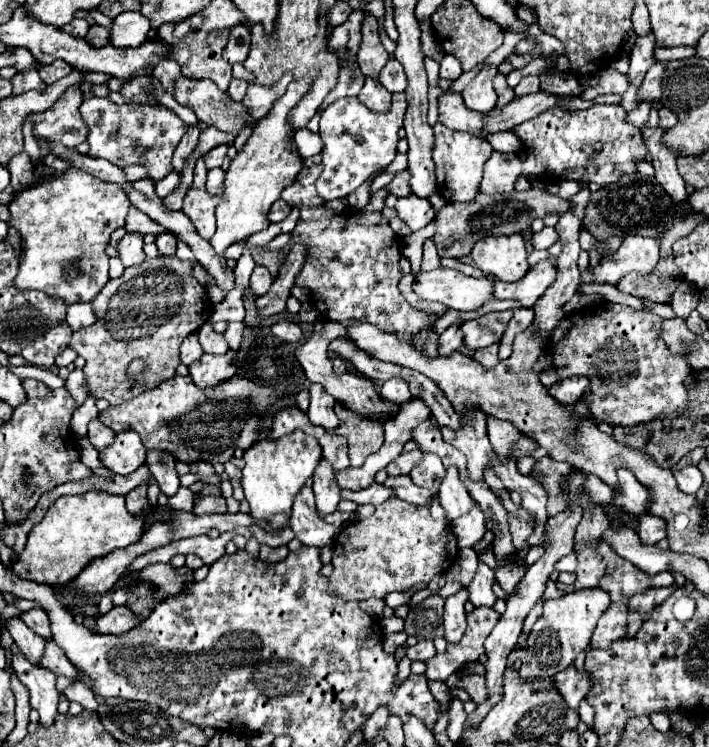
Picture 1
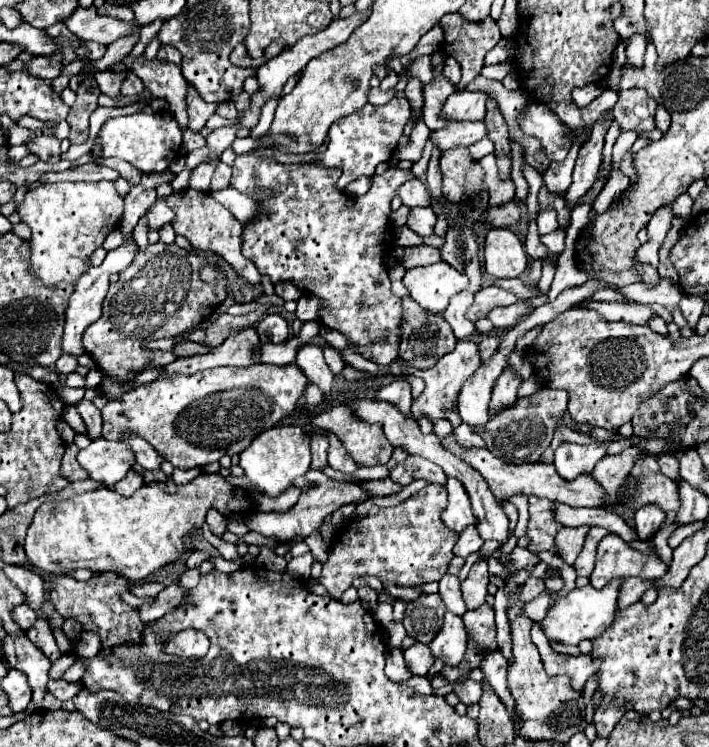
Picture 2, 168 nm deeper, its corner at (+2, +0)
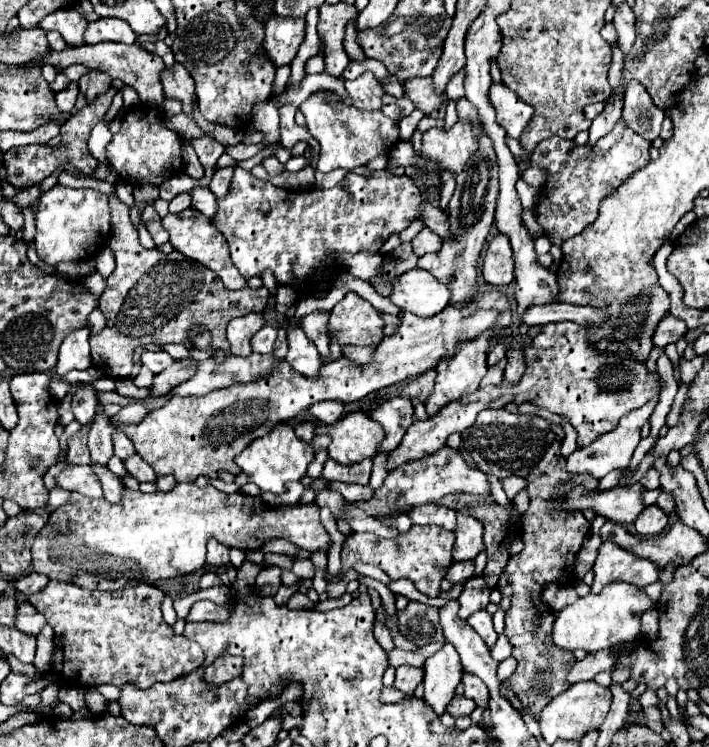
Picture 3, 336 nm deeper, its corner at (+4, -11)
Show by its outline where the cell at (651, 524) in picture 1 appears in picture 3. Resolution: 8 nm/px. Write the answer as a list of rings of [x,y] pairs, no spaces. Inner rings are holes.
[[[656,505],[646,507],[638,515],[638,519],[634,521],[634,527],[636,527],[638,535],[642,535],[642,537],[658,535],[666,529],[666,525],[668,525],[668,515],[664,511],[660,511],[660,507],[656,507]]]

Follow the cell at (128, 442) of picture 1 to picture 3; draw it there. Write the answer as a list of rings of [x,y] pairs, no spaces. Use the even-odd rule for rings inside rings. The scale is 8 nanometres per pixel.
[[[68,465],[56,477],[56,485],[62,489],[68,489],[68,491],[78,491],[78,493],[94,497],[94,499],[104,497],[100,479],[94,473],[92,465]]]

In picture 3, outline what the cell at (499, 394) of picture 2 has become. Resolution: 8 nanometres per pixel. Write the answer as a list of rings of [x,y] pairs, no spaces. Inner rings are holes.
[[[514,347],[512,351],[508,351],[506,357],[508,357],[508,365],[504,371],[504,381],[518,383],[520,377],[524,375],[524,357],[520,355],[520,347]]]

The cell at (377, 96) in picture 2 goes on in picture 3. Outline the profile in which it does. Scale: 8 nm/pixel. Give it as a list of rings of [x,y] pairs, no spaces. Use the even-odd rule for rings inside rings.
[[[366,71],[355,80],[346,80],[345,89],[352,99],[352,105],[362,111],[376,111],[382,109],[382,97],[384,89],[382,85],[374,79],[370,71]]]

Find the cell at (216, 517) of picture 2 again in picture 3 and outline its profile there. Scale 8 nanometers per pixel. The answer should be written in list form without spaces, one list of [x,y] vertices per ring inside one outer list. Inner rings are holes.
[[[214,537],[208,539],[208,565],[212,567],[224,567],[228,565],[230,559],[228,559],[228,547],[222,545],[220,541],[216,541]]]

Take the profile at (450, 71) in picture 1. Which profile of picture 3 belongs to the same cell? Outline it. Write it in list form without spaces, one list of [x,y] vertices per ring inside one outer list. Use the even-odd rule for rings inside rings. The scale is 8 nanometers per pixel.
[[[458,71],[446,85],[446,97],[448,99],[460,99],[464,97],[464,71]]]

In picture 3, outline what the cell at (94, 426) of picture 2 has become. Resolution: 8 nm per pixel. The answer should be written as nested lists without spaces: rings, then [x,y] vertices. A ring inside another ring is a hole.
[[[92,387],[78,389],[72,395],[72,411],[74,411],[74,417],[80,425],[90,425],[92,423],[96,405],[98,405],[98,399],[96,399],[96,391]]]

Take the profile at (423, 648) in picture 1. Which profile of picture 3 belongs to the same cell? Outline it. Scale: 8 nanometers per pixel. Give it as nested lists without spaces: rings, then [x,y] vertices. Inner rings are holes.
[[[402,665],[402,667],[396,669],[394,687],[400,689],[400,691],[404,691],[404,693],[412,693],[422,683],[422,677],[424,677],[424,671],[422,669]]]

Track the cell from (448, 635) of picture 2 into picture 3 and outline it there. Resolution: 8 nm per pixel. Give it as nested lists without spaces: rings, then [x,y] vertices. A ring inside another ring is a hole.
[[[446,643],[438,653],[426,659],[424,665],[424,701],[442,715],[446,705],[456,695],[462,679],[462,663],[454,645]]]

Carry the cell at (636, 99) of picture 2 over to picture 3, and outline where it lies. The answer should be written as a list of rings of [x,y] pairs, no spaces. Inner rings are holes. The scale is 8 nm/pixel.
[[[614,127],[600,143],[596,143],[596,151],[592,151],[592,159],[582,151],[574,141],[566,141],[560,137],[544,139],[536,145],[532,153],[532,165],[544,167],[548,171],[546,191],[540,191],[540,199],[536,205],[538,223],[546,233],[550,233],[550,243],[564,241],[572,235],[578,235],[586,225],[590,225],[598,217],[598,205],[604,197],[608,197],[632,171],[644,167],[650,161],[650,141],[640,137],[630,127]]]

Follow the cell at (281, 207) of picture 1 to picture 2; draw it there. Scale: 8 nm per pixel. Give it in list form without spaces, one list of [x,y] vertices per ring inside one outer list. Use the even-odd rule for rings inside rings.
[[[232,186],[224,188],[224,190],[218,190],[218,192],[210,192],[214,196],[214,200],[218,200],[224,208],[228,208],[242,224],[246,224],[248,220],[252,220],[258,210],[260,210],[260,204],[246,196],[246,194],[240,194],[238,190],[234,190]]]

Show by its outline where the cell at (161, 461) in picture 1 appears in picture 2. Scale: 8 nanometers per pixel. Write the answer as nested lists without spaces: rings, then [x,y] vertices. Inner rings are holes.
[[[124,436],[124,438],[120,438],[122,442],[126,442],[126,444],[130,444],[130,450],[134,452],[134,458],[136,458],[136,462],[142,466],[142,468],[146,468],[146,470],[160,470],[160,464],[162,464],[162,456],[158,456],[156,452],[154,452],[154,448],[146,442],[146,440],[142,440],[140,436]]]

